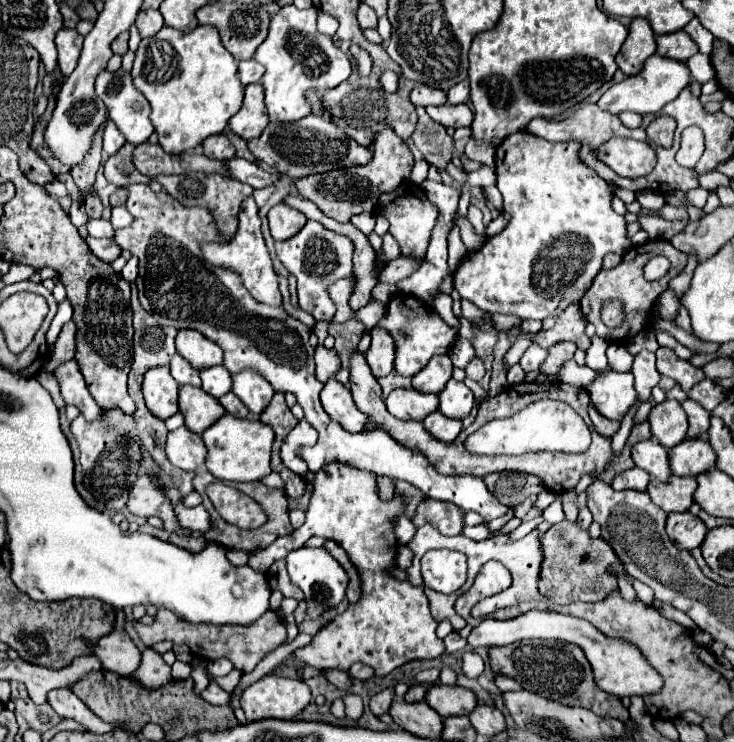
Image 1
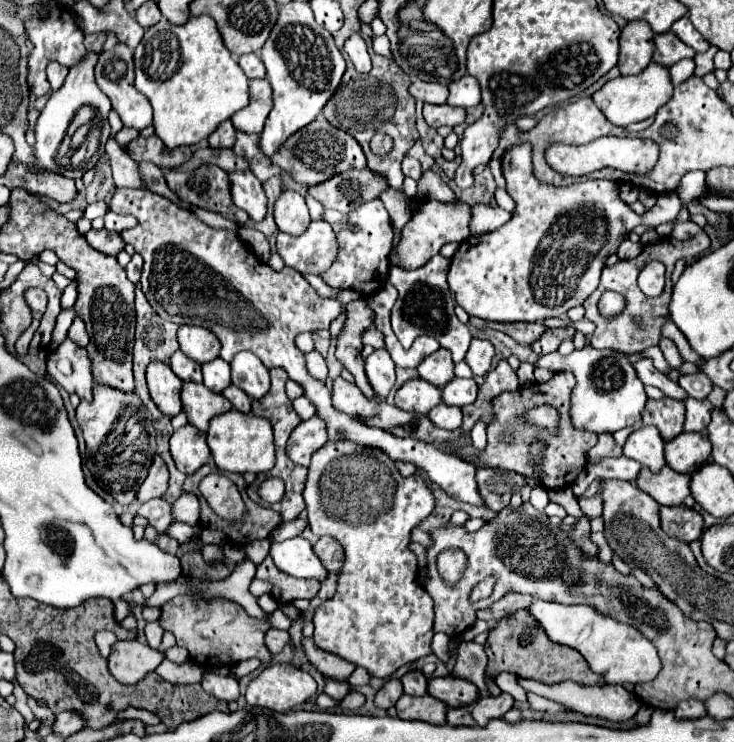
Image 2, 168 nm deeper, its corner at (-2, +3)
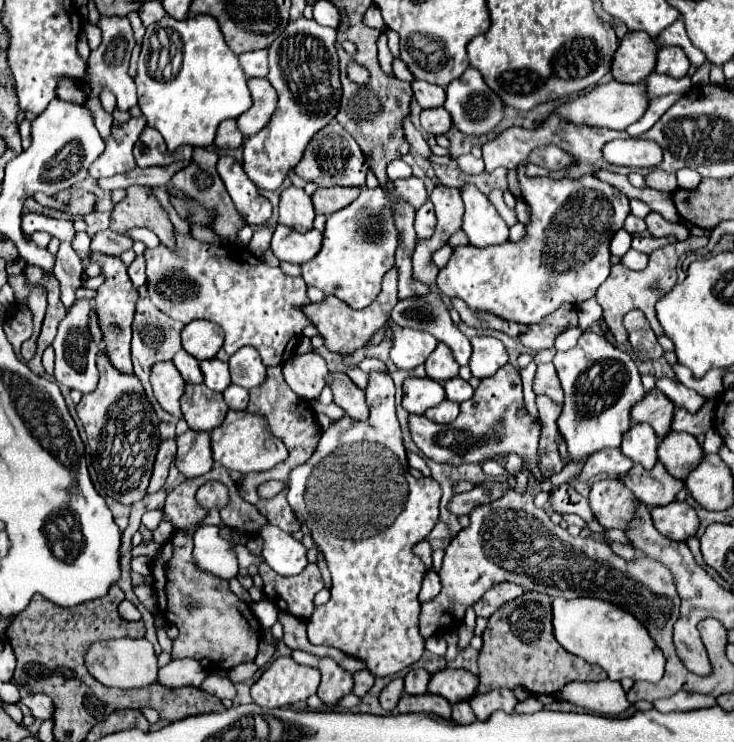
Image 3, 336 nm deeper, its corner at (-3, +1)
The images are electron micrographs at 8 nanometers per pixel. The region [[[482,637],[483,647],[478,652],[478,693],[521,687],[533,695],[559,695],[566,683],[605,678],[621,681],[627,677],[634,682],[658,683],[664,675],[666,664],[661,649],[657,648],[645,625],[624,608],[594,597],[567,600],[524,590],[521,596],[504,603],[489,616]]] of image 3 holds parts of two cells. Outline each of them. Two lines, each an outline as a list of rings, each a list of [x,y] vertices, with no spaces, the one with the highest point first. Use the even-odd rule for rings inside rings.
[[[524,590],[521,596],[498,607],[497,611],[489,616],[487,628],[482,635],[483,647],[478,652],[479,686],[477,692],[490,693],[503,688],[513,690],[521,687],[533,695],[559,695],[566,683],[600,681],[608,678],[602,667],[576,657],[559,645],[555,639],[552,620],[551,596],[537,594],[537,591]]]
[[[554,597],[552,598],[552,617],[555,639],[559,645],[576,657],[581,657],[584,661],[602,667],[609,679],[621,681],[627,677],[634,682],[658,683],[661,681],[666,664],[661,649],[657,648],[645,625],[642,625],[631,613],[624,611],[624,608],[594,597],[580,597],[570,600]]]

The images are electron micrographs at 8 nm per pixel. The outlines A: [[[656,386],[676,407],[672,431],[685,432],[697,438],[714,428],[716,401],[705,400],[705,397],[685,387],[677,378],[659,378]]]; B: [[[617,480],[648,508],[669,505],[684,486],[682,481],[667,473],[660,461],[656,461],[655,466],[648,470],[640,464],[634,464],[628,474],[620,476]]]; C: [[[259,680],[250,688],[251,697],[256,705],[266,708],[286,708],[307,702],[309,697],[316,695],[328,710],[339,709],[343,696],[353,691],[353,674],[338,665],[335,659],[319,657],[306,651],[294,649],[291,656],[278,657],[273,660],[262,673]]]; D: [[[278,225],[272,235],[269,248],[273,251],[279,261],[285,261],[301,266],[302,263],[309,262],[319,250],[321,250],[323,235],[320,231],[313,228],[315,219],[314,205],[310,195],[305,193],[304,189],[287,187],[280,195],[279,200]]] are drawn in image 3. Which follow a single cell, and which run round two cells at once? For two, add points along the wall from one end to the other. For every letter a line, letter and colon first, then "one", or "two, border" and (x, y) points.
A: two, border (706, 400), (697, 412), (692, 413), (682, 407), (676, 408)
B: one
C: two, border (291, 656), (296, 662), (315, 667), (318, 670), (320, 682), (315, 691), (316, 693)
D: two, border (278, 224), (291, 226), (298, 232), (304, 232), (310, 228), (313, 229)

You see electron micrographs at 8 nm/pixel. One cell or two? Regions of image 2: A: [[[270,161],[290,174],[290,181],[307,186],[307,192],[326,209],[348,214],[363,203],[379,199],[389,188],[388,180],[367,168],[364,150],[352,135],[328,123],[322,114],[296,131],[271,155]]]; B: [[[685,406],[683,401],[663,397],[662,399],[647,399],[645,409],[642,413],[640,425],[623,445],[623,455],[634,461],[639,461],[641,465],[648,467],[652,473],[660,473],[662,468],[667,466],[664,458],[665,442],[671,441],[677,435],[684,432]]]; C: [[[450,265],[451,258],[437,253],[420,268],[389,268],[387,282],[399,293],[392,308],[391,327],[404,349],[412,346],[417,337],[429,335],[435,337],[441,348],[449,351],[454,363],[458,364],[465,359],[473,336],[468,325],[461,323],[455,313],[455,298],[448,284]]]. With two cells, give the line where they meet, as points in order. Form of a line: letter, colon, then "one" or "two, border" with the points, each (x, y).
A: two, border (366, 168), (349, 168), (321, 182), (307, 186)
B: two, border (640, 425), (652, 425), (659, 432), (659, 436), (664, 442)
C: one

